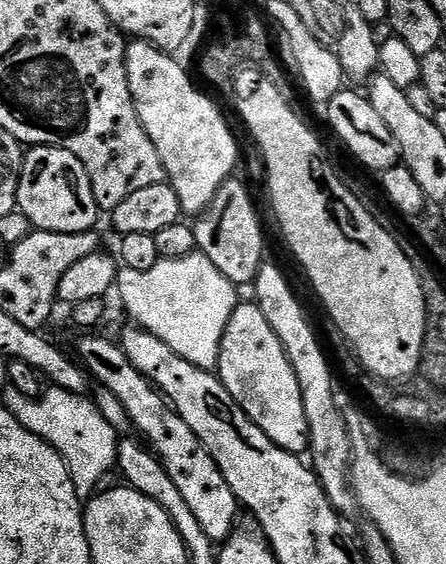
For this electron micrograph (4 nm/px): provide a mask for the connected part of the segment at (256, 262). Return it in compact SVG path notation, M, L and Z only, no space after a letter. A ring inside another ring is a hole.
M238 180L222 184L215 200L204 214L196 219L192 227L197 250L223 272L223 276L238 288L256 283L265 258L265 230L261 227L261 218L257 215L257 206L249 195L249 190Z

